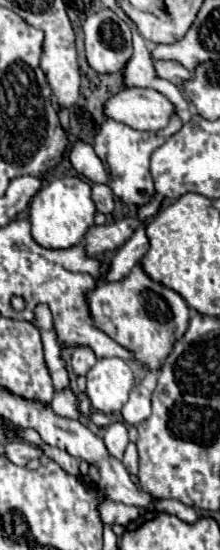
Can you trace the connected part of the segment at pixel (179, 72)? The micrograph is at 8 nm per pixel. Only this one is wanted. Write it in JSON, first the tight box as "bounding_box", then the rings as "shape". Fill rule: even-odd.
{"bounding_box":[155,61,193,87],"shape":[[[155,61],[157,75],[171,81],[173,85],[181,87],[185,81],[193,79],[193,73],[187,71],[183,65],[177,65],[177,61]]]}

